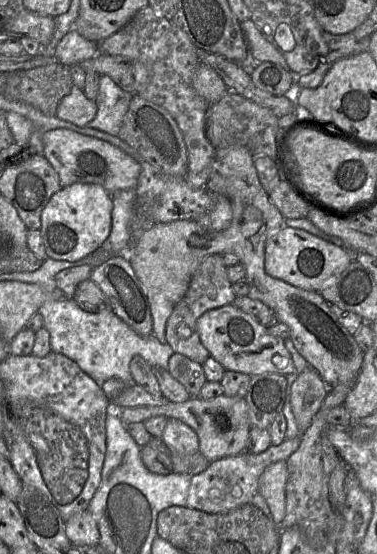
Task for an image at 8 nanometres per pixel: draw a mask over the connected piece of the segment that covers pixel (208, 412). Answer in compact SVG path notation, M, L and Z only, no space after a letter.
M224 393L215 398L204 400L200 397L191 397L185 402L167 402L158 406L138 406L162 409L162 416L177 419L189 427L197 434L199 443L199 453L203 455L210 463L225 457L236 456L246 451L250 422L247 412L246 400L243 397L228 396Z

